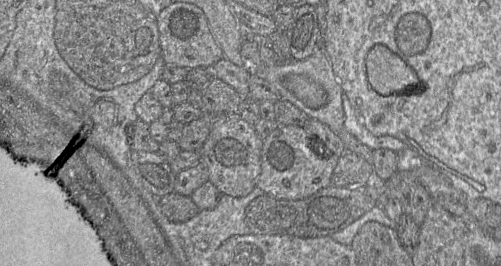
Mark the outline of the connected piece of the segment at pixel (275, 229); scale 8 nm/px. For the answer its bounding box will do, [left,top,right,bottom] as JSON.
[245,185,377,238]

